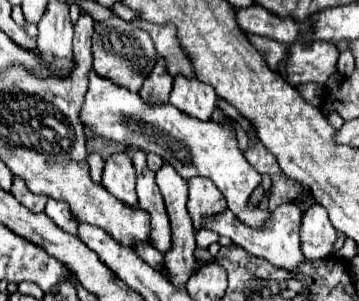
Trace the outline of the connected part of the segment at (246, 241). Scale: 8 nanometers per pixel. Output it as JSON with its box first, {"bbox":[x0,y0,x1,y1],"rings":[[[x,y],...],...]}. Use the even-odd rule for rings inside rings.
{"bbox":[206,203,306,273],"rings":[[[286,203],[286,205],[280,205],[272,213],[270,227],[266,227],[266,231],[254,231],[252,227],[246,227],[242,221],[234,219],[234,215],[230,215],[230,211],[226,215],[218,215],[218,219],[214,219],[214,223],[206,223],[206,227],[216,231],[218,235],[230,237],[236,245],[240,245],[242,249],[246,249],[254,257],[262,257],[278,269],[298,273],[298,267],[306,261],[306,257],[300,251],[300,239],[298,239],[298,229],[300,229],[300,223],[302,223],[302,215],[304,213],[294,203]]]}

